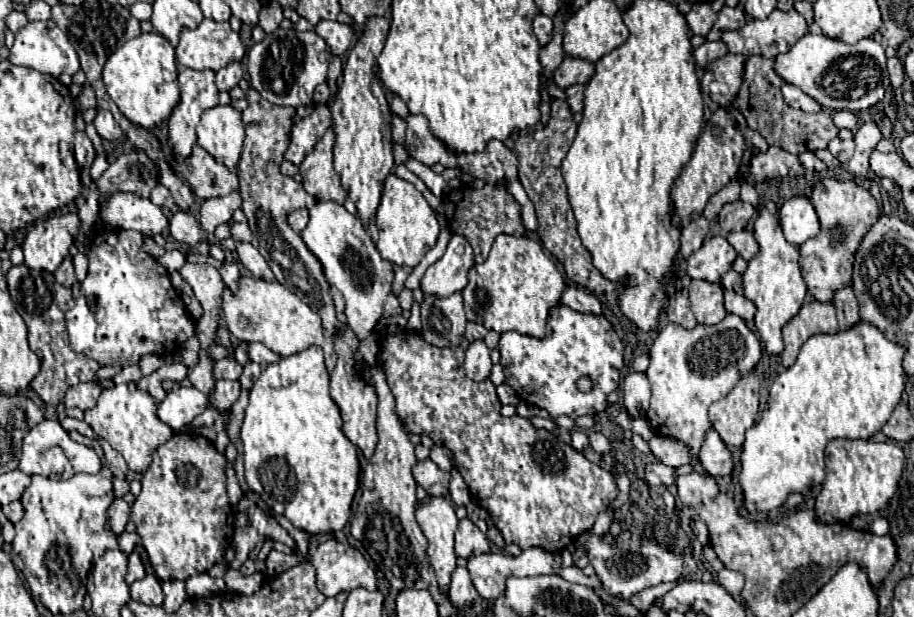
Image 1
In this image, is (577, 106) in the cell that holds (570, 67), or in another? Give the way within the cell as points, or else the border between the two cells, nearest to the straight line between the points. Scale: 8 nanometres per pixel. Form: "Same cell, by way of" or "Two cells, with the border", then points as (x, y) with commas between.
Two cells, with the border (565, 89), (569, 86), (574, 86), (575, 84), (585, 85)

